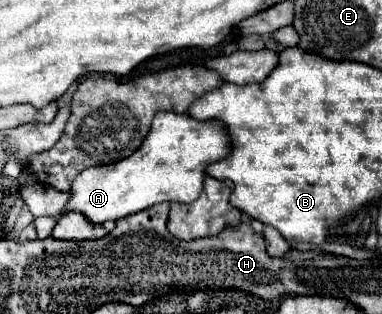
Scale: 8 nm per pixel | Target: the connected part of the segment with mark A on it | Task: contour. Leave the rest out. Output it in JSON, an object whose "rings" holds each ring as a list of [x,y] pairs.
{"rings":[[[157,113],[145,143],[131,157],[111,165],[89,167],[77,175],[61,213],[79,211],[91,223],[103,225],[109,219],[123,219],[155,203],[191,203],[201,195],[207,165],[229,155],[229,133],[225,131],[221,123],[197,121],[185,113]]]}

